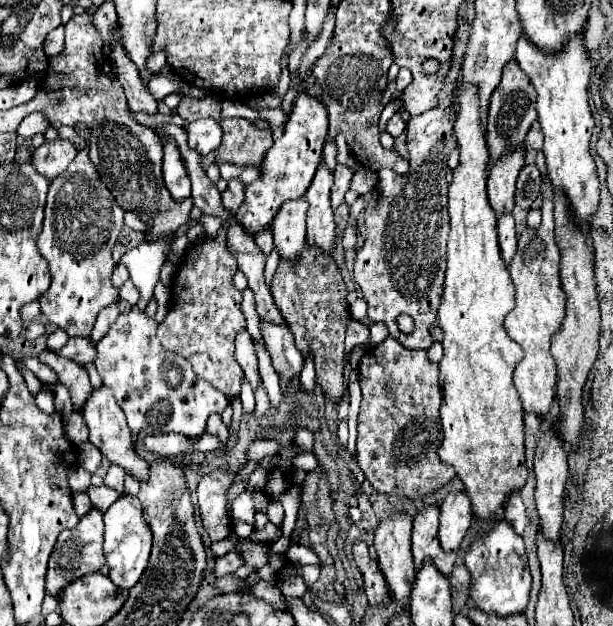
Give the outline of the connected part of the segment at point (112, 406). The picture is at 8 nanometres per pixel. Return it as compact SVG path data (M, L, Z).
M94 388L92 394L88 396L88 400L84 402L84 408L80 408L80 414L90 430L90 442L94 446L98 446L98 450L102 452L104 458L108 458L112 464L120 464L126 472L134 474L138 480L146 480L148 478L148 462L138 458L134 446L132 446L132 438L130 438L130 428L126 424L124 412L120 410L120 406L116 404L112 390L110 388Z

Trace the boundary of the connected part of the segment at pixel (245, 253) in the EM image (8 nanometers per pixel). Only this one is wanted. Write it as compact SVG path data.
M232 224L228 228L228 252L236 256L238 270L242 270L248 278L248 286L252 288L256 296L256 310L260 318L266 318L270 322L280 322L282 314L276 308L270 288L264 280L264 266L266 266L266 256L264 252L256 246L254 238L240 228L240 224Z

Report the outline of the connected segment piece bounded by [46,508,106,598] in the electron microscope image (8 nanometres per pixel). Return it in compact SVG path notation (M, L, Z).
M94 508L86 516L80 518L76 528L64 530L58 536L58 542L56 542L50 562L48 562L48 574L46 574L46 594L48 596L52 596L52 598L60 596L60 588L66 588L68 584L72 584L72 580L76 580L84 574L98 572L106 564L104 552L102 552L102 534L104 534L102 512Z

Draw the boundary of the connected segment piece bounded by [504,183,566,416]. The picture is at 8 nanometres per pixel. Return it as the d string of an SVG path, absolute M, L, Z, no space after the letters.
M540 186L542 203L542 224L538 228L524 226L522 234L518 236L516 254L508 266L512 274L512 282L516 286L516 308L506 316L504 328L508 336L512 336L514 342L518 342L524 350L522 362L514 370L514 384L520 394L522 406L526 412L532 414L546 414L550 410L550 402L554 396L554 384L556 384L556 364L554 356L550 352L550 338L560 328L560 322L564 318L564 290L560 288L560 250L554 240L554 210L553 190Z

